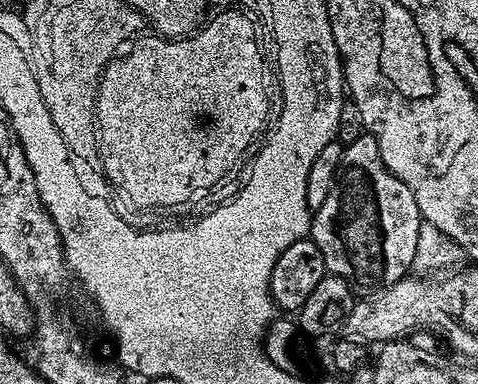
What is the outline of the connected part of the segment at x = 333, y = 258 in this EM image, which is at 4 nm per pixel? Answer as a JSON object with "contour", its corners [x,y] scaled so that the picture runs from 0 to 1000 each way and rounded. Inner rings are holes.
{"contour":[[[762,346],[745,357],[745,367],[718,380],[703,492],[690,497],[678,534],[655,552],[646,620],[669,643],[688,714],[707,716],[734,742],[751,737],[757,747],[774,747],[766,753],[797,753],[851,724],[856,706],[849,703],[866,695],[870,615],[879,607],[885,578],[870,513],[862,513],[862,492],[854,492],[854,482],[845,482],[837,461],[828,461],[808,438],[795,409],[795,378],[787,378],[787,357]]]}

